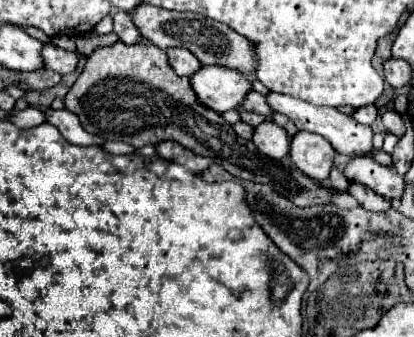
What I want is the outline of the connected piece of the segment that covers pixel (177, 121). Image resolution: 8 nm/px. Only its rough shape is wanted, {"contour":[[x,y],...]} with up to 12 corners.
{"contour":[[147,39],[87,55],[63,101],[87,133],[177,141],[297,207],[333,191],[237,141]]}

